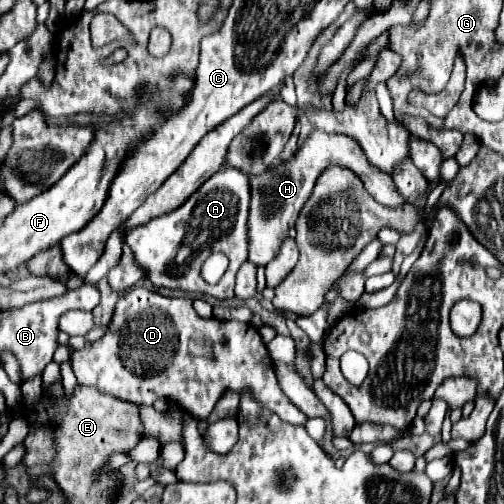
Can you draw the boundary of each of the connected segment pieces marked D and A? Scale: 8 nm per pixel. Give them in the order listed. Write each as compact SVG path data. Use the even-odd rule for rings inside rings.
M133 288L115 308L109 332L91 346L73 354L73 372L79 384L95 386L125 398L125 402L153 404L159 398L175 400L193 418L205 420L225 390L251 388L255 398L283 422L303 426L307 414L281 390L273 360L257 328L249 322L201 318L191 298L165 298L147 288Z
M223 166L191 198L177 210L153 218L151 222L127 232L127 244L135 254L135 262L145 270L145 280L153 286L167 286L183 292L209 294L215 298L233 298L235 274L249 256L249 178L241 170ZM223 252L229 258L227 272L219 284L207 284L201 278L203 262L213 254Z

